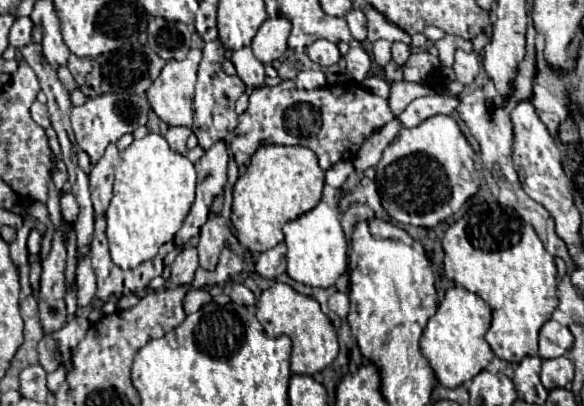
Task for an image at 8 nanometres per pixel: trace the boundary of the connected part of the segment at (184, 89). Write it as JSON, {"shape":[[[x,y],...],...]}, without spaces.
{"shape":[[[190,49],[188,57],[182,61],[168,61],[164,69],[160,71],[158,79],[152,83],[152,87],[146,91],[146,97],[154,109],[154,113],[166,121],[168,125],[182,125],[182,127],[192,127],[192,101],[194,101],[194,85],[196,85],[196,71],[198,71],[198,61],[202,59],[202,51]]]}

